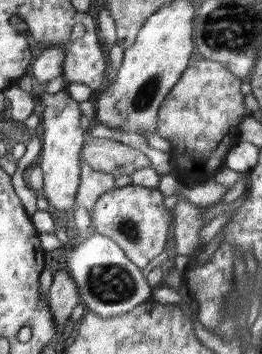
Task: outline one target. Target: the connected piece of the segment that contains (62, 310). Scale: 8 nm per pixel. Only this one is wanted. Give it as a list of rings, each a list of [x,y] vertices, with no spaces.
[[[66,268],[53,272],[52,277],[53,283],[49,288],[47,297],[49,298],[48,305],[58,330],[57,338],[59,338],[66,322],[72,315],[72,310],[81,300],[77,285]]]

